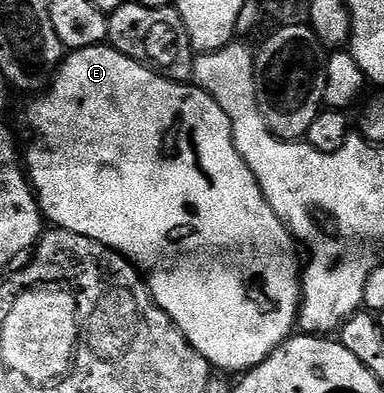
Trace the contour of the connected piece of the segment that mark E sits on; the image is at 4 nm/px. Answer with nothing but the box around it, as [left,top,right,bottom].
[24,43,304,375]

